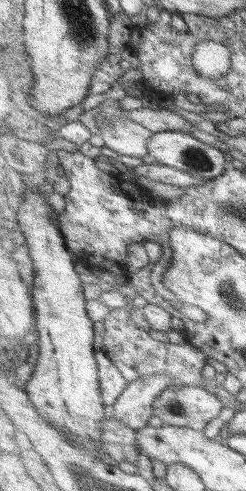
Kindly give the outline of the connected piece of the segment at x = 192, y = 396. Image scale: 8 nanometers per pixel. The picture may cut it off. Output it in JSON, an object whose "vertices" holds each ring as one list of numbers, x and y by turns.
{"vertices":[[178,385,166,389,154,404,155,415,166,425,204,431,224,410,222,400,206,387]]}

